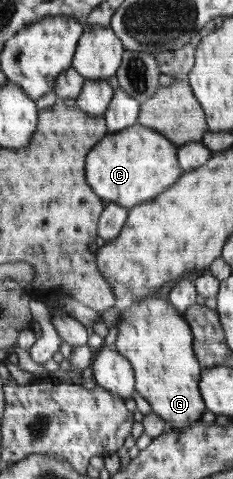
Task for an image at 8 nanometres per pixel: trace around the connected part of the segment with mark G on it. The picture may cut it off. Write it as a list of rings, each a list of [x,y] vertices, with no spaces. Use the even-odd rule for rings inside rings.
[[[153,294],[141,303],[125,307],[119,316],[117,326],[119,334],[114,348],[128,358],[136,372],[136,390],[139,391],[152,406],[153,413],[165,420],[168,429],[179,432],[182,428],[191,427],[201,414],[205,412],[204,400],[199,389],[200,376],[203,369],[196,360],[192,349],[192,334],[182,314],[176,312],[167,300]]]

